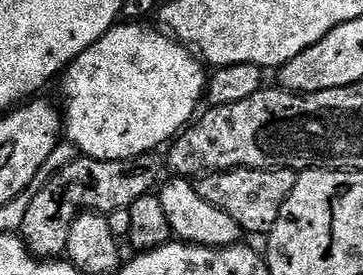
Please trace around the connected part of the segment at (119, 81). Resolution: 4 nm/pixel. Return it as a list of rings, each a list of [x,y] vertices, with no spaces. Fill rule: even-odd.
[[[149,24],[112,26],[69,65],[60,79],[61,94],[65,97],[63,134],[86,158],[106,162],[160,151],[161,145],[172,143],[194,121],[197,105],[202,105],[207,85],[207,70],[202,59],[168,33],[145,25]]]

